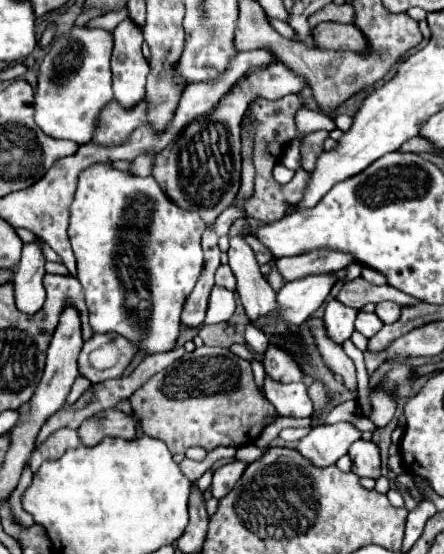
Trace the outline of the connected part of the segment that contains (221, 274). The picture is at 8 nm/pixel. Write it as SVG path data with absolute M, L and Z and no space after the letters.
M220 266L218 272L216 272L216 284L218 286L224 286L228 290L234 290L236 288L236 278L230 270L230 266Z

